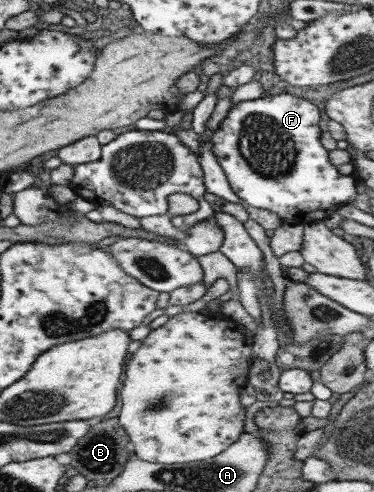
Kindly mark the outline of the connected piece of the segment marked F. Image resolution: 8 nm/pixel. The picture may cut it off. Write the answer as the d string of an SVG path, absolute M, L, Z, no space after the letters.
M289 93L233 104L221 126L212 135L211 149L233 193L242 203L275 212L283 223L307 226L329 217L339 205L353 200L357 194L356 180L351 175L343 176L338 172L339 168L329 161L329 152L321 144L319 122L323 118L323 112L311 101Z

